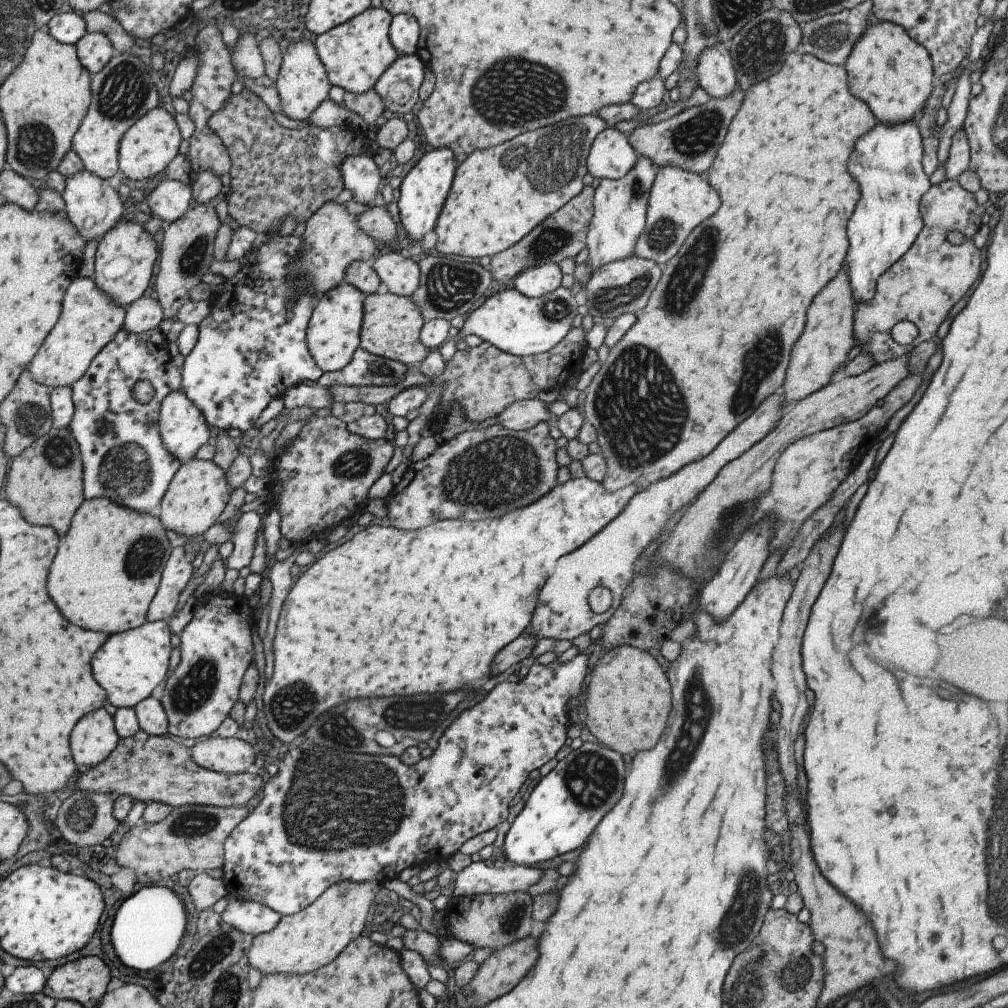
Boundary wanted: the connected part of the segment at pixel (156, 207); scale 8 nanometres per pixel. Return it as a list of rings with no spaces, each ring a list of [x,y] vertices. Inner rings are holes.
[[[166,178],[158,183],[145,198],[141,198],[141,201],[148,206],[153,217],[159,217],[168,224],[177,220],[189,209],[191,197],[192,192],[188,186]]]

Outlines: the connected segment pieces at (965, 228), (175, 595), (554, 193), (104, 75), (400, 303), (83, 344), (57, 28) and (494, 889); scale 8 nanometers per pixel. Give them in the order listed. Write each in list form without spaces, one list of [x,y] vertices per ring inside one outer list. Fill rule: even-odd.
[[[943,179],[936,185],[930,185],[929,190],[922,194],[918,204],[922,227],[907,252],[900,256],[882,275],[877,277],[874,286],[874,295],[866,302],[854,300],[852,320],[852,337],[854,346],[859,346],[860,353],[870,355],[873,365],[890,361],[907,355],[917,344],[925,340],[931,340],[937,326],[943,322],[947,312],[953,308],[957,300],[961,300],[967,290],[973,286],[973,282],[979,278],[981,272],[981,254],[973,246],[971,236],[979,228],[981,213],[988,212],[988,206],[978,206],[970,192],[963,190],[955,179]],[[947,232],[960,232],[965,237],[963,244],[951,244],[945,235]],[[908,320],[917,328],[917,335],[906,345],[900,345],[893,341],[889,335],[890,328],[897,321]]]
[[[182,547],[172,548],[161,571],[161,580],[155,596],[148,604],[147,621],[163,621],[172,616],[173,610],[179,602],[179,594],[181,594],[181,590],[183,590],[193,572],[191,563],[185,559],[185,552]]]
[[[596,114],[577,116],[553,126],[519,134],[513,140],[470,152],[454,170],[449,192],[434,224],[433,231],[437,236],[434,248],[444,255],[492,257],[521,240],[532,228],[581,192],[581,178],[586,173],[586,158],[592,140],[605,127],[606,124]]]
[[[116,52],[99,72],[90,75],[90,103],[73,133],[70,148],[79,156],[84,169],[99,178],[107,179],[117,172],[118,144],[124,132],[160,102],[148,70],[149,67],[131,53]]]
[[[375,291],[364,295],[359,347],[369,354],[399,361],[405,366],[417,364],[428,353],[418,339],[423,323],[421,313],[410,297],[392,295],[389,291],[385,294],[377,294]]]
[[[75,277],[61,299],[59,318],[28,364],[33,380],[47,388],[71,386],[91,359],[122,328],[126,307],[114,303],[98,290],[90,277]]]
[[[67,8],[52,16],[46,25],[52,38],[66,45],[74,45],[86,33],[81,14]]]
[[[471,861],[468,866],[456,872],[455,880],[451,882],[453,887],[451,898],[460,899],[475,895],[496,895],[513,891],[526,892],[529,886],[539,880],[541,873],[542,871],[539,869],[521,865],[494,868],[493,866],[486,866],[483,861]]]

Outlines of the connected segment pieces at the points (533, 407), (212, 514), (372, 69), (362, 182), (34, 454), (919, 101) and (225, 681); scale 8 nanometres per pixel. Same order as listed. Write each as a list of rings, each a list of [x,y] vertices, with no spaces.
[[[539,399],[515,401],[497,416],[497,424],[506,429],[523,431],[533,428],[537,423],[546,423],[549,414],[547,403]]]
[[[191,458],[181,462],[157,508],[156,516],[166,528],[185,536],[197,536],[210,527],[221,514],[230,490],[224,470],[212,460]]]
[[[383,7],[366,8],[357,16],[316,36],[314,47],[331,86],[361,94],[372,88],[382,72],[399,56],[388,39],[392,16]]]
[[[352,153],[344,156],[338,164],[343,177],[344,188],[353,193],[353,198],[361,204],[373,206],[373,199],[379,192],[379,180],[383,171],[376,168],[372,156],[365,153]]]
[[[51,427],[11,460],[5,478],[5,498],[17,506],[29,524],[51,526],[59,536],[67,532],[69,520],[83,500],[80,452],[68,427]]]
[[[873,18],[865,25],[857,42],[852,44],[844,62],[843,66],[845,66],[845,72],[847,72],[847,86],[849,86],[851,96],[867,102],[867,106],[871,108],[871,112],[877,120],[889,122],[889,125],[894,127],[897,123],[909,119],[914,120],[914,112],[925,104],[934,86],[933,78],[936,78],[933,75],[932,60],[923,45],[911,40],[906,30],[898,24],[877,21]]]
[[[221,594],[203,596],[203,600],[193,606],[191,619],[178,634],[179,662],[167,676],[159,700],[166,716],[167,735],[171,738],[203,738],[228,716],[238,699],[241,676],[252,662],[248,613],[245,608],[232,607]]]

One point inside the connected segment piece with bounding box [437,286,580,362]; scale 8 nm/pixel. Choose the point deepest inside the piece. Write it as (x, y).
(524, 326)

